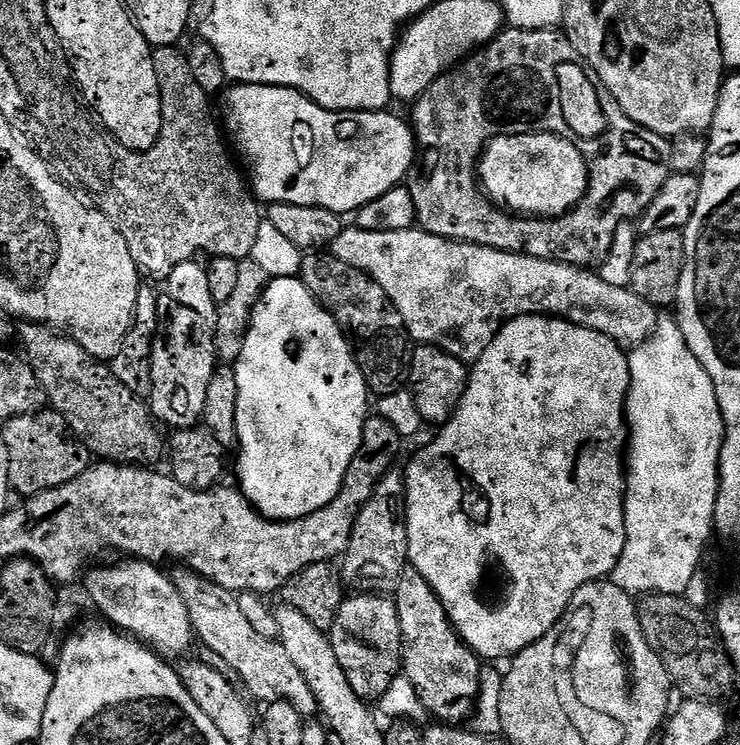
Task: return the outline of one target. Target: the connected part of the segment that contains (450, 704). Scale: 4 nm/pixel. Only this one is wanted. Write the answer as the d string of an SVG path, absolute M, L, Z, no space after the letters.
M409 566L400 573L394 589L394 601L403 640L403 675L414 686L425 713L433 716L433 721L463 725L463 720L467 716L469 719L476 711L480 694L480 657L470 650L470 646L466 646L450 622L438 594L434 594L430 582L426 582L426 578L422 578L415 568Z

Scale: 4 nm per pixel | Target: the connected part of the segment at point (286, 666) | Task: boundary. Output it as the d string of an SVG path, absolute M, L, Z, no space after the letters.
M176 571L180 572L171 573L172 582L182 602L186 602L186 614L190 614L195 639L199 643L201 640L209 648L207 651L211 655L222 658L222 662L230 666L232 676L242 685L243 691L253 701L285 700L290 702L290 706L294 706L294 710L298 710L301 716L311 717L311 712L317 711L316 695L310 690L310 686L306 686L302 670L294 666L294 661L290 659L290 654L286 654L279 639L262 638L250 626L249 619L242 614L237 593L202 578L197 572Z

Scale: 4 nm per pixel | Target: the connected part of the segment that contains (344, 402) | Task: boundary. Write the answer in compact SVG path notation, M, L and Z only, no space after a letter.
M269 279L263 298L252 312L242 354L234 367L238 378L236 439L240 457L236 472L240 475L240 491L267 520L297 520L334 502L350 462L362 447L364 423L370 415L370 393L348 337L303 280Z

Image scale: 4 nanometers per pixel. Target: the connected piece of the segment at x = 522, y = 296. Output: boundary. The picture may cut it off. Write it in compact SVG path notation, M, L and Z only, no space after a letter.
M346 226L330 245L330 252L346 262L346 266L362 270L371 280L378 282L382 290L386 290L390 302L396 307L398 314L402 314L408 335L417 345L432 344L465 362L476 361L486 350L486 346L494 342L494 338L500 333L500 327L515 316L551 316L569 320L571 324L606 334L621 346L646 342L652 337L658 319L657 308L637 292L633 292L631 287L612 286L600 274L587 267L503 252L481 244L461 244L458 240L447 240L430 234L419 226L385 232Z

